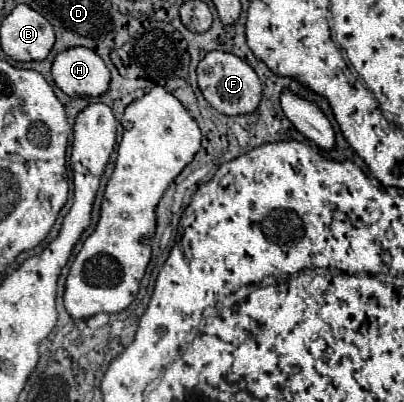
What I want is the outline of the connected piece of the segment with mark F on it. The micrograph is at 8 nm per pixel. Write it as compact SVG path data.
M209 52L197 66L197 76L199 76L199 88L205 96L205 100L221 114L227 116L241 116L241 114L251 114L257 110L261 102L261 92L263 84L253 72L253 68L237 58L235 54L229 52Z

